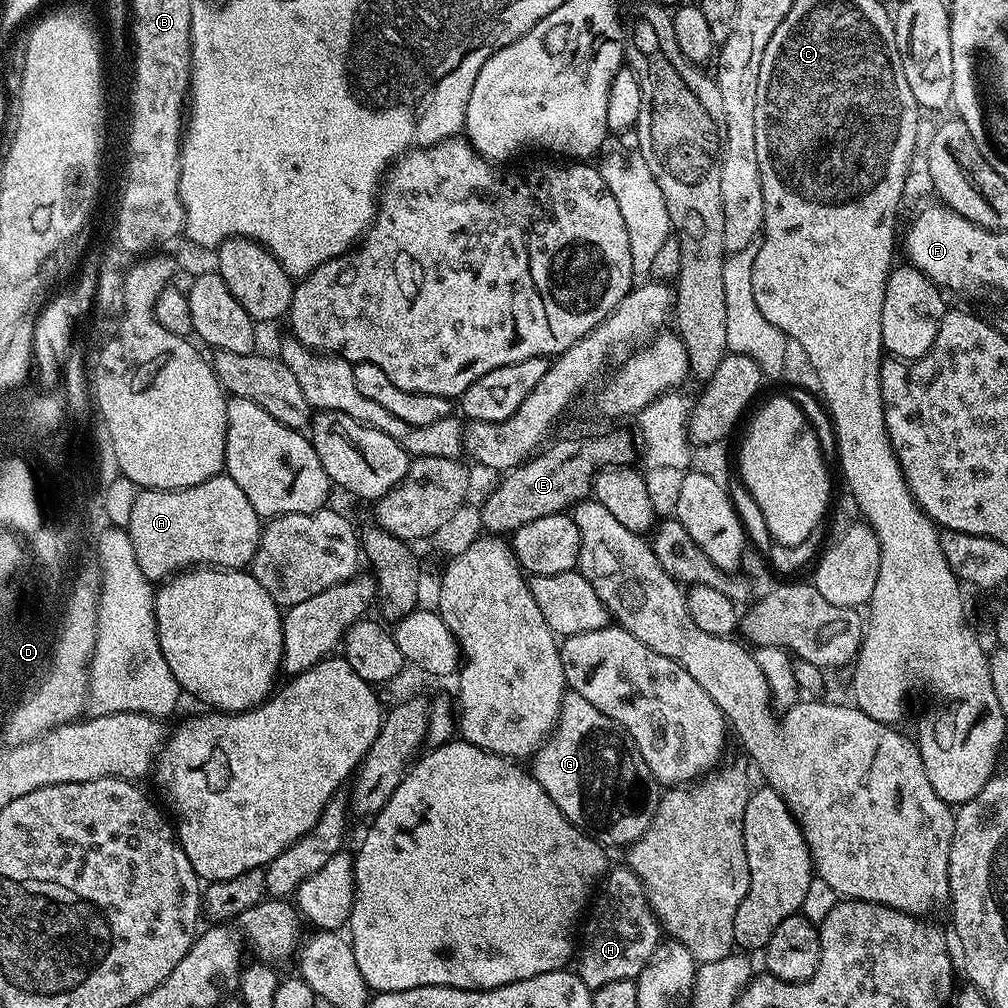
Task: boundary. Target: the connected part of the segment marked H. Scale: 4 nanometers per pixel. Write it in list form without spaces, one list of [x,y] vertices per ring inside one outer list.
[[[627,866],[615,868],[603,877],[595,893],[592,913],[590,908],[587,913],[588,921],[586,916],[582,924],[578,955],[574,960],[576,975],[593,990],[606,986],[606,982],[635,980],[646,966],[650,954],[654,954],[654,950],[662,942],[660,921],[652,913],[638,874],[634,874],[634,870]]]

